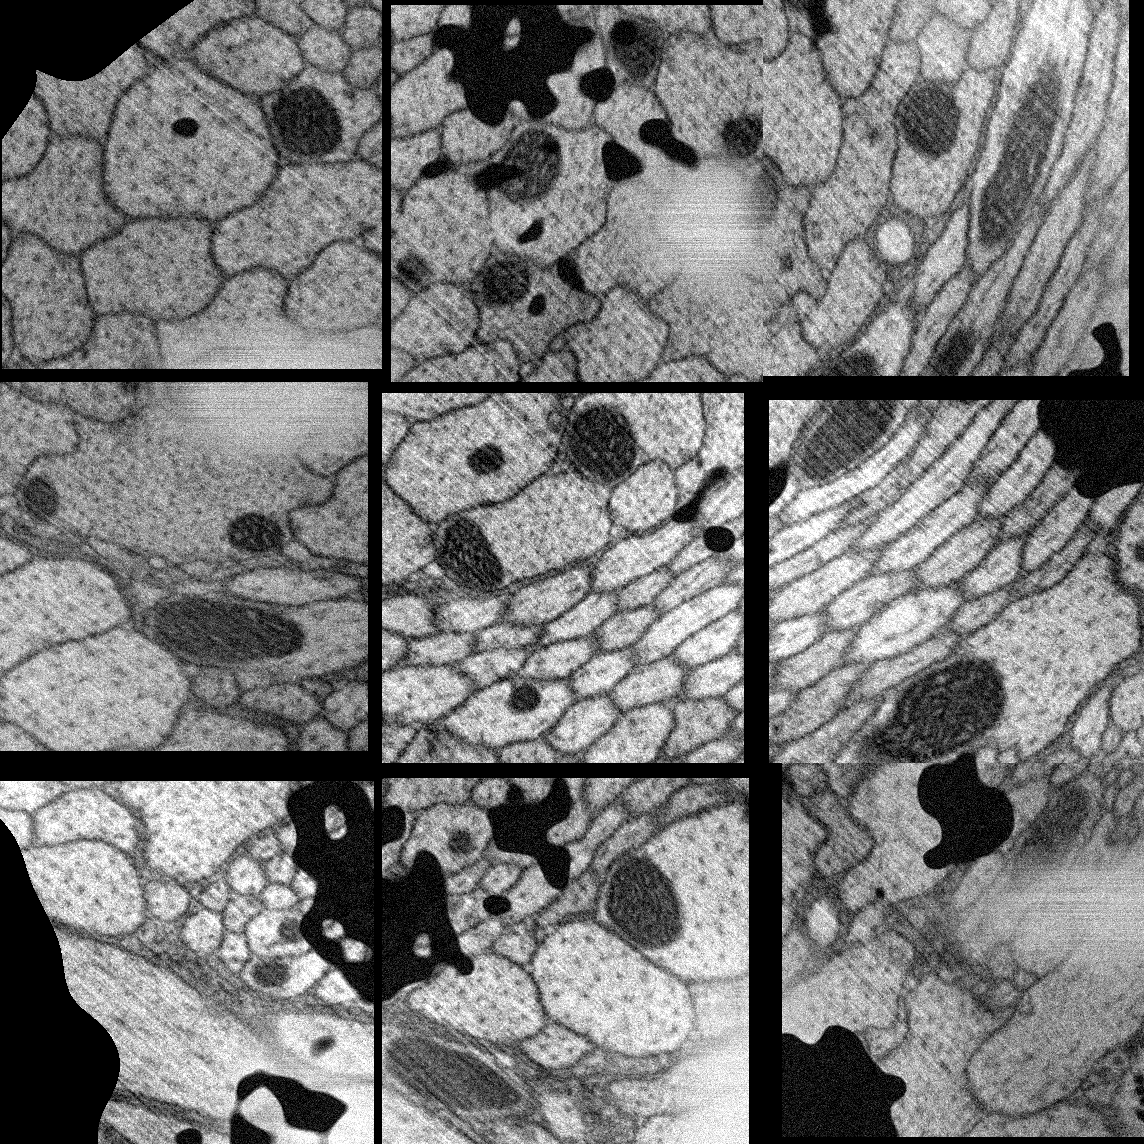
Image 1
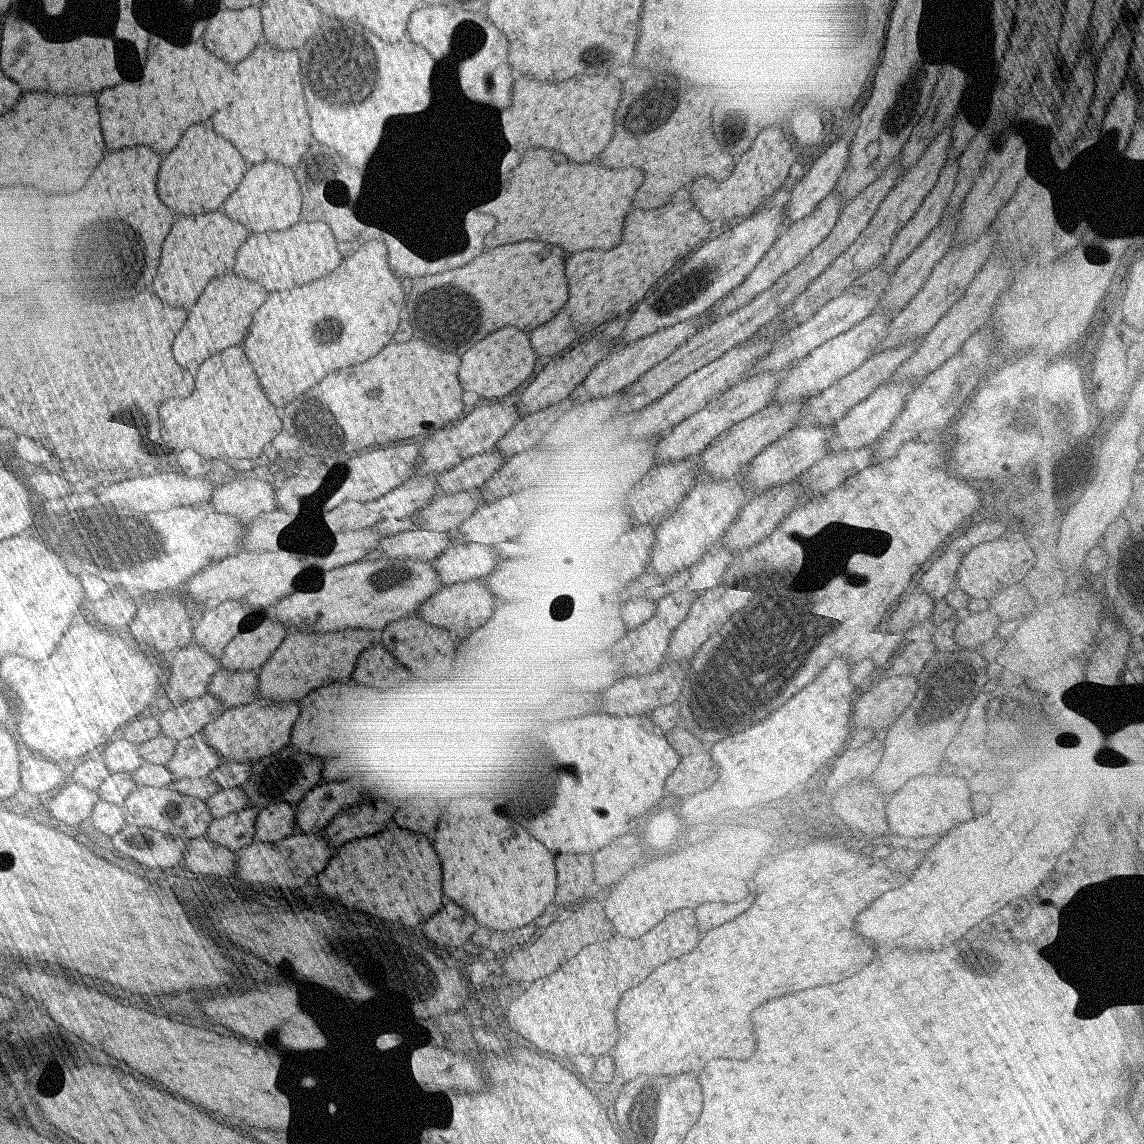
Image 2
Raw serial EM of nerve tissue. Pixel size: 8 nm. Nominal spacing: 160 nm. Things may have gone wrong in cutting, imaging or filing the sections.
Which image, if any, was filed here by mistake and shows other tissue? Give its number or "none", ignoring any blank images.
none

